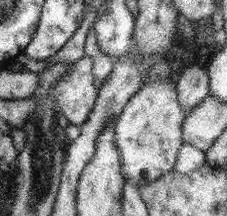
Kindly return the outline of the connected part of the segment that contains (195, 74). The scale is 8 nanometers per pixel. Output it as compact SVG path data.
M186 65L175 85L177 97L187 114L209 95L209 76L201 66Z

